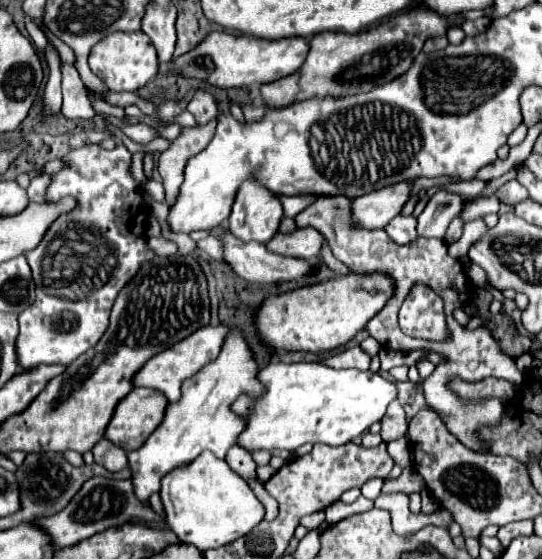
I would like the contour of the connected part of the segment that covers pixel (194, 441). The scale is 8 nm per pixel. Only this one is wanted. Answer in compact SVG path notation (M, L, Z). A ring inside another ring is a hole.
M239 328L231 330L221 354L209 362L201 372L183 382L181 398L171 402L159 428L147 438L147 442L129 454L129 468L133 474L135 494L145 502L153 492L159 492L161 478L179 466L193 462L203 450L211 450L217 458L225 458L227 450L237 444L239 434L247 428L247 416L231 410L239 396L259 400L267 388L257 378L259 366L253 352Z

